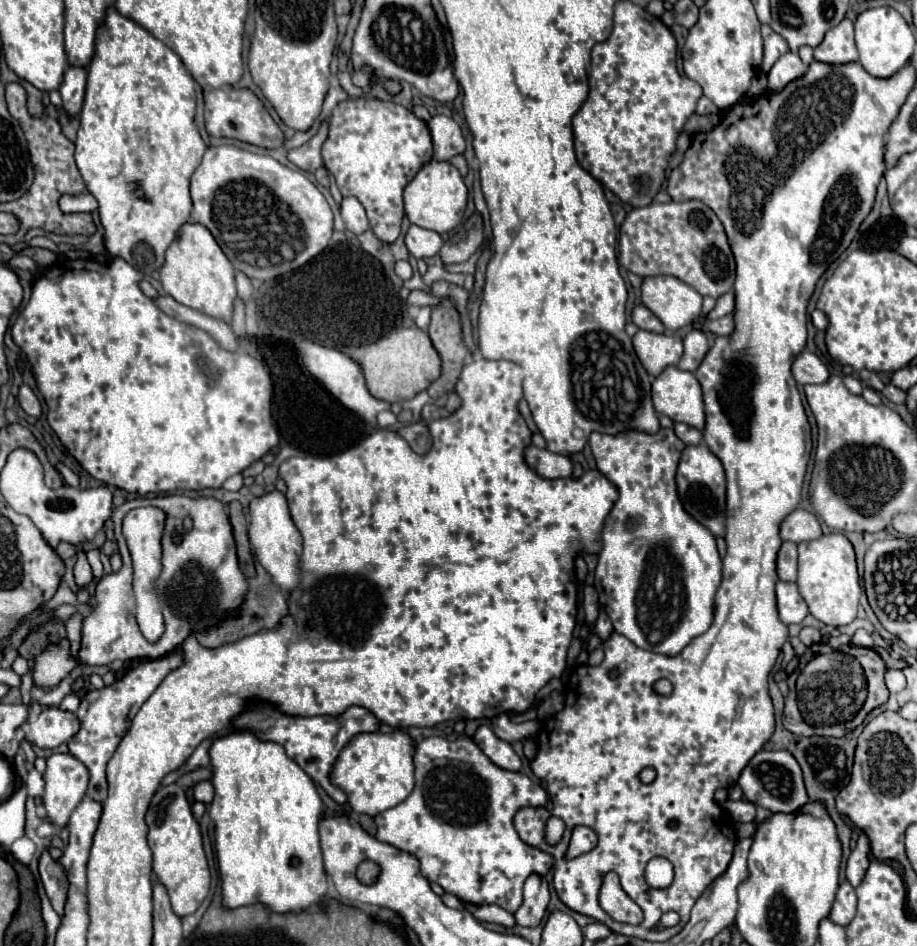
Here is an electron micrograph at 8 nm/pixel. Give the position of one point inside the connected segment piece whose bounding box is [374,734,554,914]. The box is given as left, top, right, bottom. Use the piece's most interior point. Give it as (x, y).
(459, 820)

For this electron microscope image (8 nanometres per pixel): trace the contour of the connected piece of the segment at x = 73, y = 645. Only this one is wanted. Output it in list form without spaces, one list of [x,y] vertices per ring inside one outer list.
[[[76,613],[65,624],[67,638],[70,640],[70,652],[72,652],[72,656],[76,656],[80,649],[83,618],[81,614]]]

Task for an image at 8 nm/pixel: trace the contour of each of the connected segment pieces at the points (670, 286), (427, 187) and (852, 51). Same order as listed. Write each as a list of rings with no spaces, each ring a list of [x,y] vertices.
[[[674,276],[644,278],[642,302],[668,330],[692,326],[702,316],[702,296]]]
[[[430,160],[428,164],[420,168],[414,180],[404,188],[404,208],[410,222],[416,226],[440,232],[440,234],[450,232],[462,222],[466,200],[468,200],[468,190],[462,182],[460,172],[450,162]]]
[[[844,18],[838,26],[826,32],[824,40],[814,48],[814,60],[824,64],[848,64],[858,60],[852,20]]]

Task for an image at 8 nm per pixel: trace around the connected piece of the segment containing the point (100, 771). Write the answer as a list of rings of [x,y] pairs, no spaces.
[[[172,652],[168,656],[156,658],[156,660],[140,660],[136,666],[132,666],[120,680],[116,680],[112,686],[104,686],[102,690],[88,690],[84,698],[80,698],[80,708],[76,712],[80,720],[80,730],[70,740],[70,754],[78,758],[90,772],[90,790],[88,798],[102,803],[108,795],[108,783],[106,779],[106,765],[112,758],[116,746],[120,744],[122,736],[128,732],[132,718],[140,710],[140,706],[152,696],[152,692],[160,686],[160,682],[176,668],[184,664],[182,652]]]

